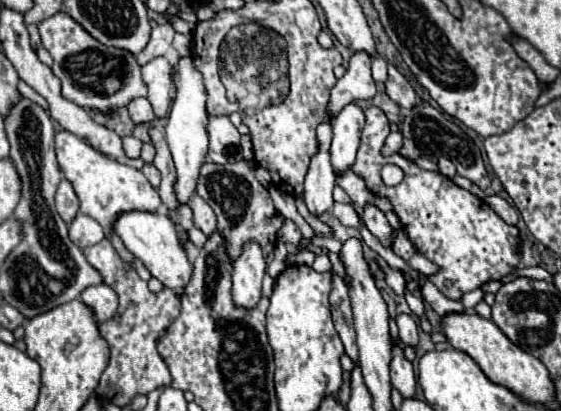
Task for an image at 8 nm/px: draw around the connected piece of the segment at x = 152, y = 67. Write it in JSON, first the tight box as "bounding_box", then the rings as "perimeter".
{"bounding_box":[142,57,172,119],"perimeter":[[[156,57],[142,67],[142,81],[146,83],[146,99],[152,103],[154,115],[158,119],[166,117],[172,103],[172,65],[164,57]]]}

